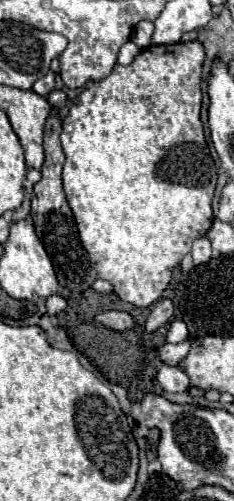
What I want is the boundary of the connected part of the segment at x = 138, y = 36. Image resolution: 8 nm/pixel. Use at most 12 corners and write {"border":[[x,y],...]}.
{"border":[[153,22],[135,26],[133,42],[139,48],[151,46]]}

